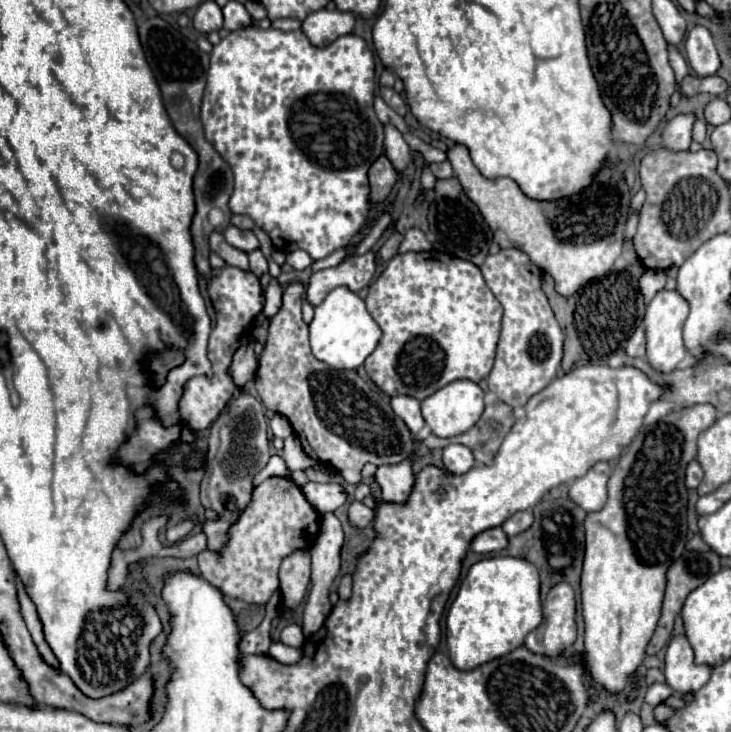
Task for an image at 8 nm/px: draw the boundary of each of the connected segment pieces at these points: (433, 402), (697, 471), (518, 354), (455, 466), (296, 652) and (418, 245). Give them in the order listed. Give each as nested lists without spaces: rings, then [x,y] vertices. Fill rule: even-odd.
[[[457,380],[457,382],[451,382],[449,386],[443,386],[441,390],[437,390],[437,394],[431,394],[429,398],[425,398],[421,402],[421,412],[423,412],[427,426],[431,428],[431,432],[435,436],[451,438],[451,436],[457,436],[457,434],[463,434],[465,430],[469,430],[483,414],[483,406],[485,404],[483,404],[481,386],[471,380]]]
[[[697,460],[689,462],[689,466],[685,470],[685,486],[687,488],[697,488],[699,482],[701,482],[701,478],[703,478],[703,470],[701,470],[699,462]]]
[[[507,248],[499,254],[489,254],[481,266],[481,274],[489,290],[503,306],[501,336],[497,342],[493,370],[487,376],[487,386],[489,392],[493,392],[501,402],[519,408],[559,374],[563,358],[563,332],[555,320],[547,296],[541,290],[543,272],[525,252]]]
[[[449,444],[443,448],[443,464],[451,474],[465,474],[473,468],[473,452],[463,444]]]
[[[271,642],[269,650],[267,650],[267,656],[275,658],[281,664],[293,664],[293,662],[299,662],[301,660],[301,650],[299,648],[285,646],[281,642]]]
[[[409,228],[401,246],[399,246],[399,252],[421,252],[421,250],[431,250],[431,242],[425,238],[423,230],[419,228]]]

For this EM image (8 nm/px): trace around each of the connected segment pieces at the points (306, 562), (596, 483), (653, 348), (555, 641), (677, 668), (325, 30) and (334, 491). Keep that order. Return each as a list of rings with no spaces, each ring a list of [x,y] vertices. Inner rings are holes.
[[[295,550],[289,556],[283,558],[279,568],[279,582],[281,582],[281,594],[283,594],[283,608],[289,612],[295,608],[307,590],[307,584],[311,580],[311,560],[307,550]]]
[[[597,462],[585,476],[571,484],[569,496],[585,512],[597,512],[607,502],[607,480],[611,476],[609,462]]]
[[[657,292],[657,296],[649,302],[647,312],[645,312],[645,358],[651,364],[651,368],[655,368],[657,372],[673,372],[677,368],[677,364],[687,356],[687,350],[683,346],[683,324],[685,318],[689,314],[689,304],[685,302],[685,298],[681,298],[677,292]]]
[[[561,582],[549,590],[543,602],[541,626],[525,638],[525,648],[555,658],[571,650],[575,636],[575,594],[569,584]]]
[[[683,634],[673,636],[667,646],[667,652],[665,652],[665,682],[667,682],[667,686],[673,688],[675,692],[693,692],[693,690],[699,690],[709,680],[709,674],[711,674],[711,666],[707,666],[707,664],[697,666],[693,662],[693,648],[691,648],[689,640]]]
[[[323,8],[311,12],[303,20],[303,30],[315,46],[327,46],[329,42],[335,42],[339,36],[349,34],[353,30],[353,22],[355,16],[351,12]]]
[[[307,482],[301,492],[305,494],[305,498],[309,500],[309,504],[319,512],[319,514],[327,514],[337,510],[345,500],[347,494],[343,490],[343,486],[329,482],[329,484],[317,484],[317,482]]]

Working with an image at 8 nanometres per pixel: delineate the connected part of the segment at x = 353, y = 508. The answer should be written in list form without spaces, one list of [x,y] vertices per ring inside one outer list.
[[[357,500],[351,502],[351,506],[349,506],[349,524],[351,526],[365,528],[373,522],[373,518],[375,518],[375,512],[371,508],[367,508],[365,504],[361,504]]]

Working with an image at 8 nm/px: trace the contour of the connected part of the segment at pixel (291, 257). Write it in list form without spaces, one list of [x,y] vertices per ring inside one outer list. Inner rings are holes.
[[[293,250],[287,254],[287,264],[291,264],[295,270],[303,270],[303,268],[309,268],[311,266],[311,258],[309,254],[305,254],[305,250]]]

